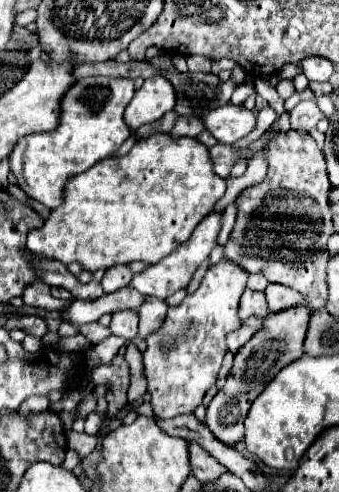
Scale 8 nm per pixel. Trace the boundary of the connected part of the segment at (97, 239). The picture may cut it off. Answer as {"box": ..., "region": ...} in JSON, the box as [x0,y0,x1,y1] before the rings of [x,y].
{"box":[27,134,225,272],"region":[[[153,134],[151,138],[145,138],[143,142],[137,142],[129,154],[121,156],[121,158],[105,158],[103,162],[97,162],[91,170],[71,178],[67,182],[67,186],[63,188],[63,204],[55,210],[49,212],[49,216],[45,218],[43,226],[41,228],[35,228],[29,232],[27,236],[27,250],[31,250],[33,254],[41,254],[41,256],[47,256],[47,258],[53,258],[53,260],[59,260],[63,262],[65,266],[71,264],[71,262],[77,262],[81,264],[83,270],[87,272],[97,272],[97,270],[107,270],[115,264],[129,264],[129,262],[135,262],[135,260],[145,260],[145,262],[159,262],[161,258],[165,258],[167,254],[171,254],[171,250],[175,250],[175,246],[179,246],[181,242],[185,242],[195,226],[213,210],[215,202],[225,194],[225,180],[211,174],[211,160],[207,158],[207,148],[203,144],[199,144],[195,138],[171,138],[169,134]]]}

